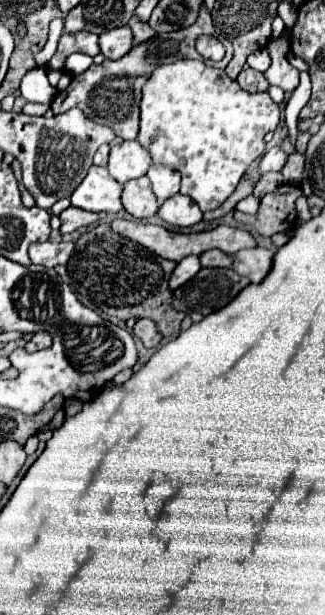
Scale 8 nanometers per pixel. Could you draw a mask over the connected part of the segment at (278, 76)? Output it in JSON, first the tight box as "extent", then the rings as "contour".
{"extent":[264,37,298,91],"contour":[[[288,37],[272,39],[268,43],[268,51],[272,57],[272,65],[264,71],[264,77],[268,79],[270,85],[278,85],[284,91],[294,91],[298,87],[298,69],[292,67],[286,59],[286,47]]]}

